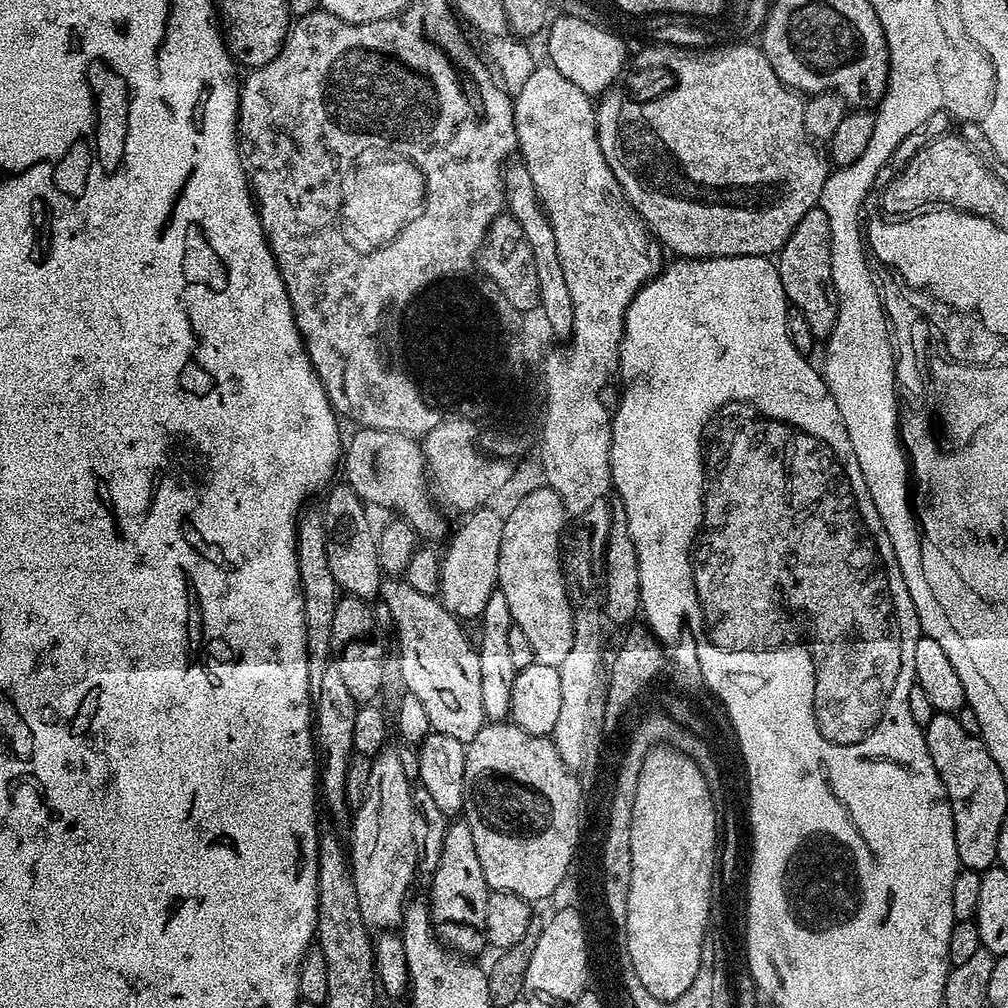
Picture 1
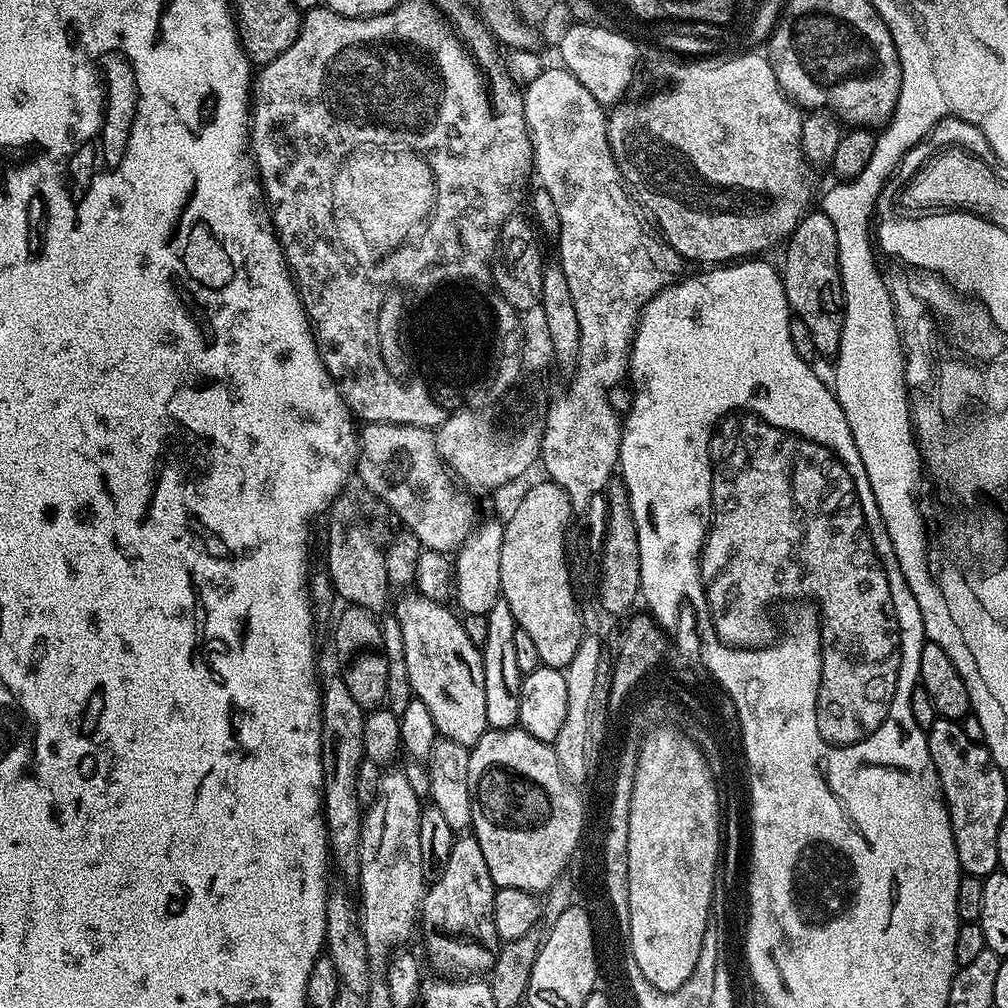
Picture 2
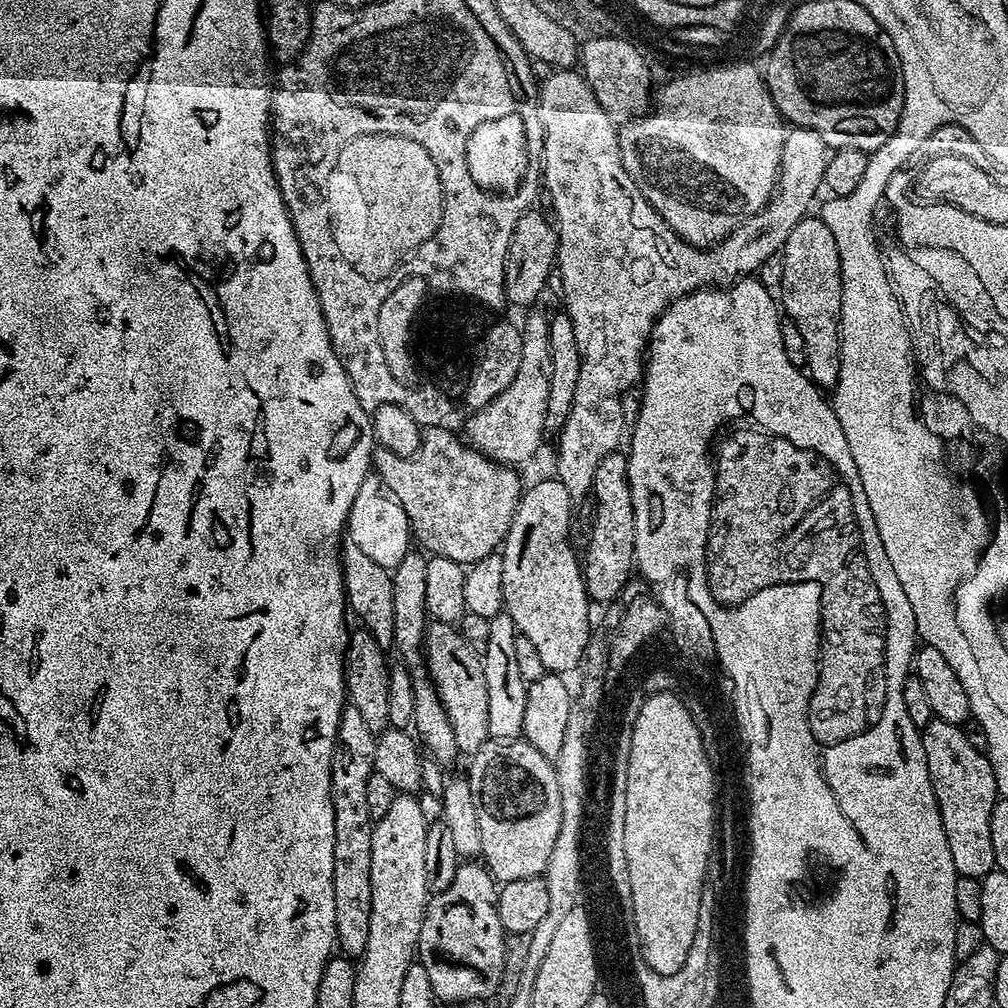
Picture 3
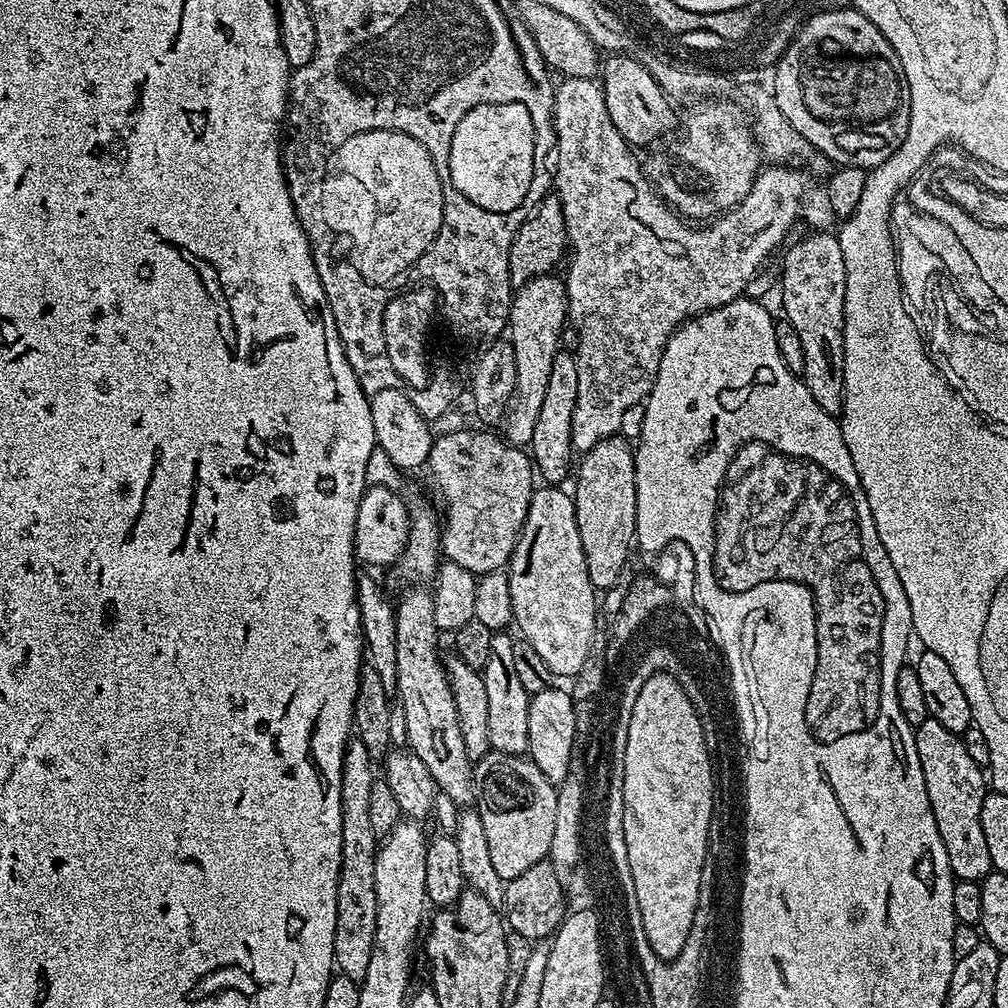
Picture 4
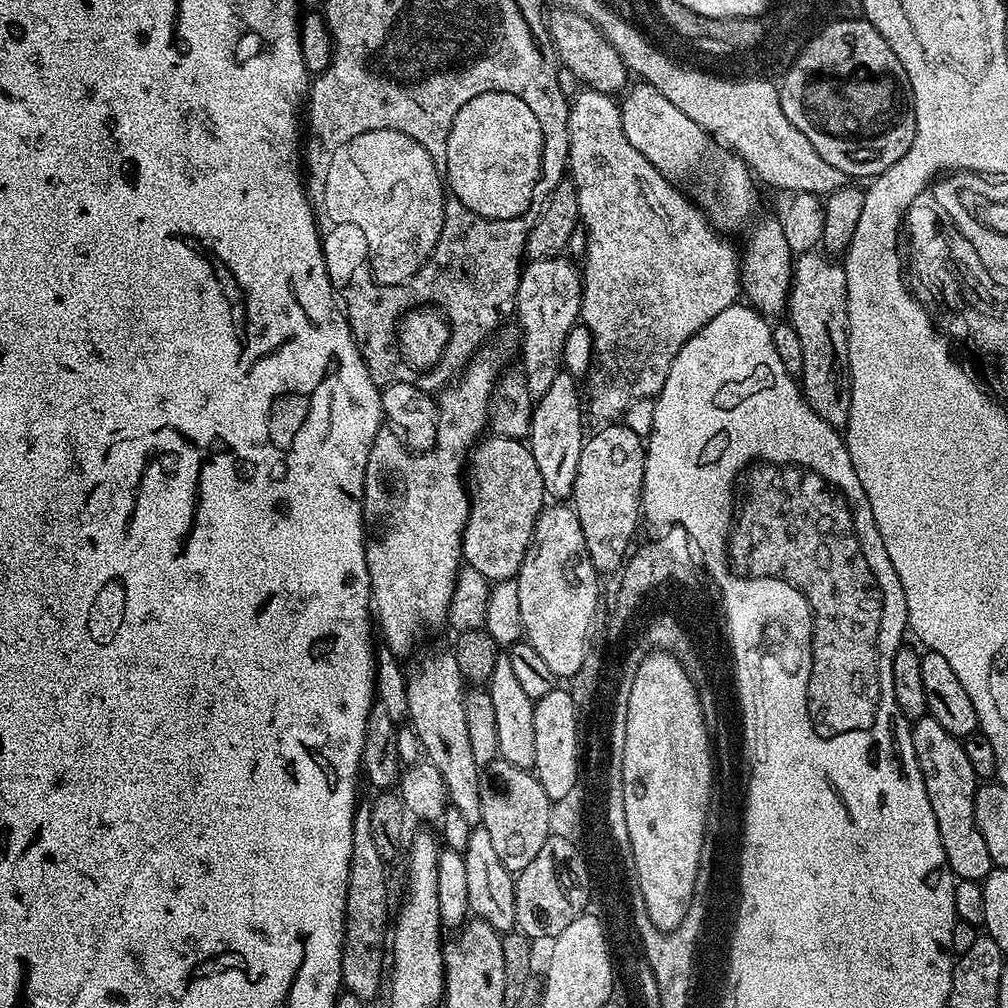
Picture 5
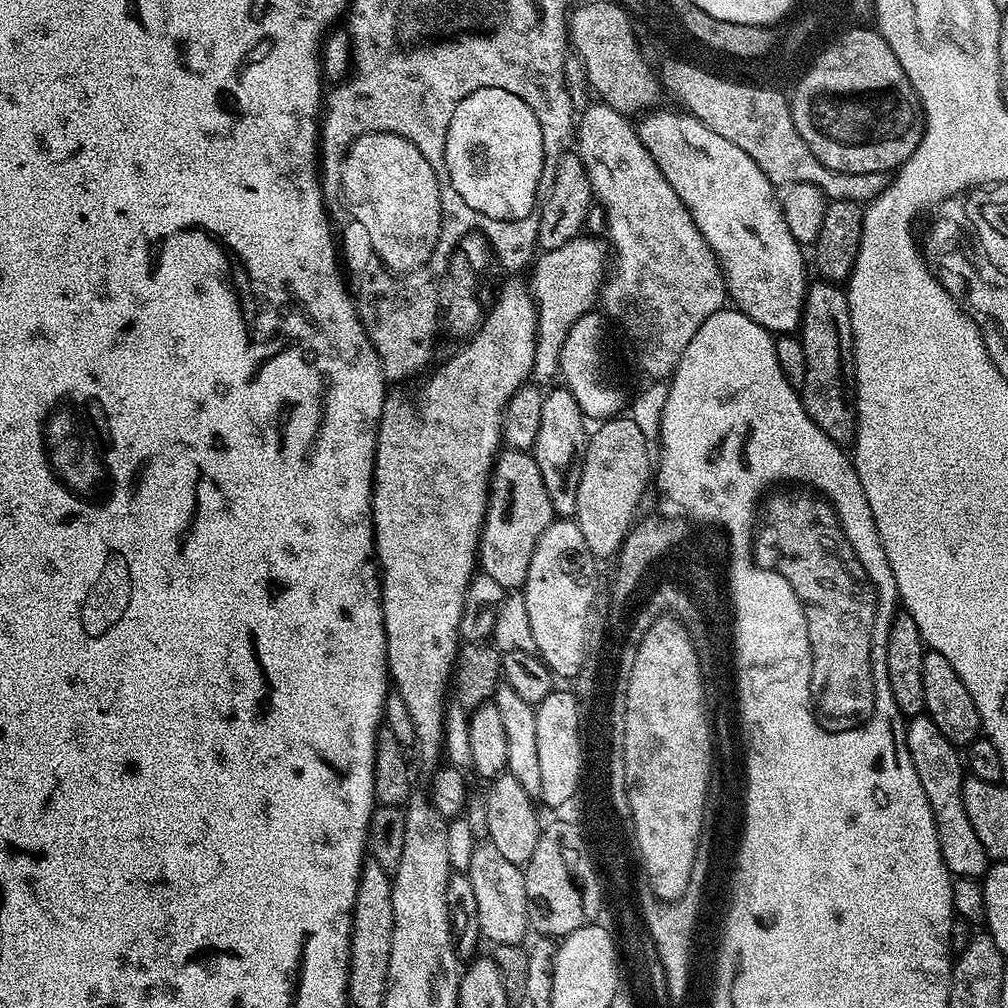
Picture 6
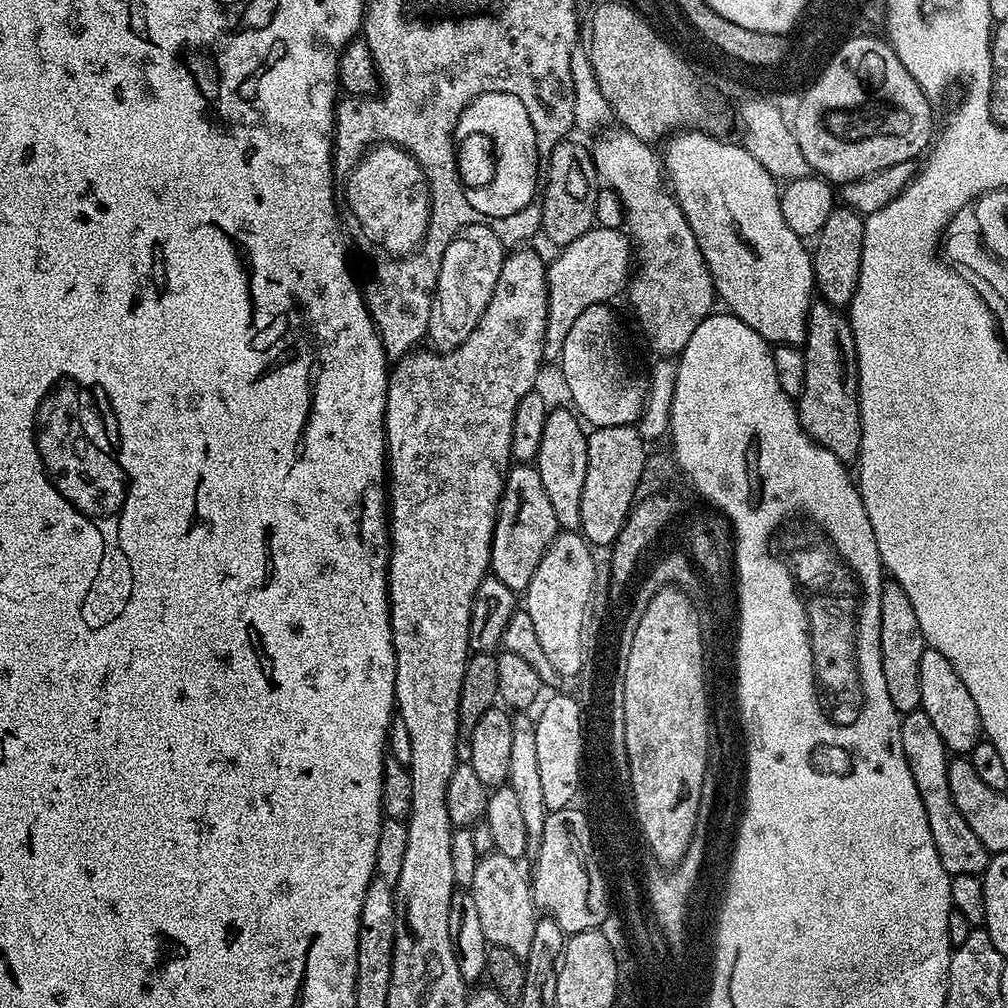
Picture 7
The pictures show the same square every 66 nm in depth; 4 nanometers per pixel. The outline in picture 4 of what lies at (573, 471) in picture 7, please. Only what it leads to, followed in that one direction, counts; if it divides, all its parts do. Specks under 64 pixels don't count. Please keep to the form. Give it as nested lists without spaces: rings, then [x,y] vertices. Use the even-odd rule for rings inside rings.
[[[561,350],[554,358],[554,370],[550,370],[550,383],[546,386],[546,398],[542,402],[542,410],[538,412],[538,422],[535,423],[534,438],[530,445],[530,455],[539,479],[548,486],[563,485],[565,483],[563,480],[567,476],[569,479],[574,468],[574,460],[572,464],[574,402],[578,402],[578,366],[571,351]]]

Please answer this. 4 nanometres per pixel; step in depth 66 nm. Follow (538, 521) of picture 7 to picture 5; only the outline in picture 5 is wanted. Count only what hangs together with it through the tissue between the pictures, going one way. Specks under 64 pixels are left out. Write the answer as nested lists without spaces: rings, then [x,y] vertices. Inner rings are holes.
[[[488,434],[470,453],[470,480],[476,485],[470,488],[468,521],[460,547],[463,563],[490,582],[513,579],[520,572],[534,526],[546,507],[538,462],[524,440]]]

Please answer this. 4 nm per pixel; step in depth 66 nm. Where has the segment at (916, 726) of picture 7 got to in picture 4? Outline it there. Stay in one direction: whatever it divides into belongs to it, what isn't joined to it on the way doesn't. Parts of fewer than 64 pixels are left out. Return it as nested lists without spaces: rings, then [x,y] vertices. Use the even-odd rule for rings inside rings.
[[[930,718],[914,731],[918,758],[922,762],[922,778],[926,778],[926,794],[934,810],[934,822],[938,822],[938,834],[942,834],[942,846],[946,846],[946,858],[950,858],[952,875],[957,880],[984,880],[994,870],[990,849],[986,846],[986,834],[982,834],[982,804],[990,791],[985,769],[978,762],[974,762],[974,758],[970,758],[970,750],[966,750],[963,739],[957,733],[946,730],[942,722]]]

